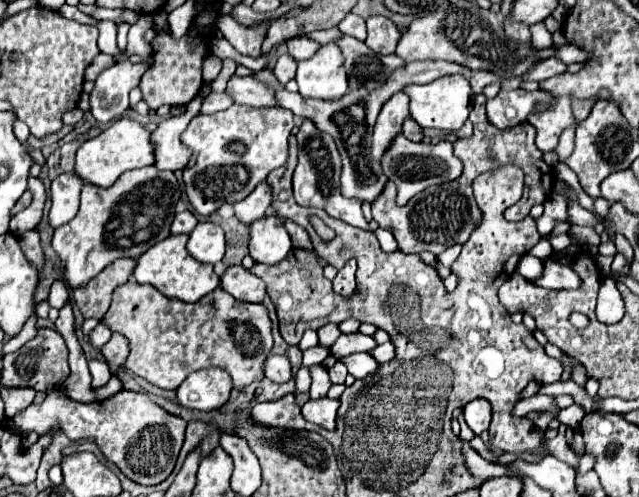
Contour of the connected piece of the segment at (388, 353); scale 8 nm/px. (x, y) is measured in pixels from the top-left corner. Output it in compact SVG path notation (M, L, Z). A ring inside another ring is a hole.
M388 341L384 345L378 345L374 349L374 359L378 359L378 363L388 363L390 359L394 359L394 355L396 355L396 347L394 347L392 341Z

